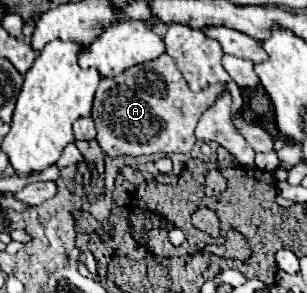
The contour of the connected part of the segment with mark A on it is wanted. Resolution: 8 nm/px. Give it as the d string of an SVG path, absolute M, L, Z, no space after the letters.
M163 54L159 60L139 64L119 76L101 80L91 114L97 128L97 142L109 158L135 158L153 152L191 152L195 144L193 130L201 114L213 106L223 92L227 92L227 84L211 84L201 92L193 92L171 56Z

